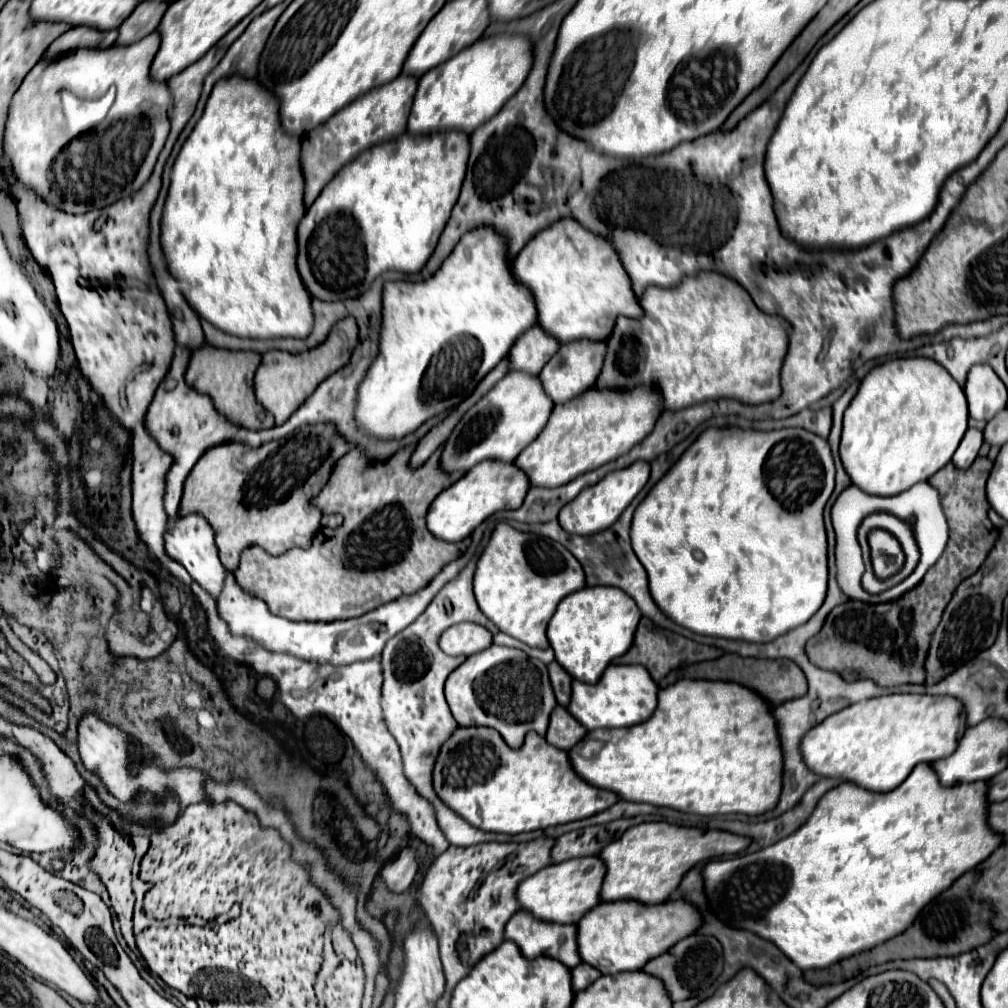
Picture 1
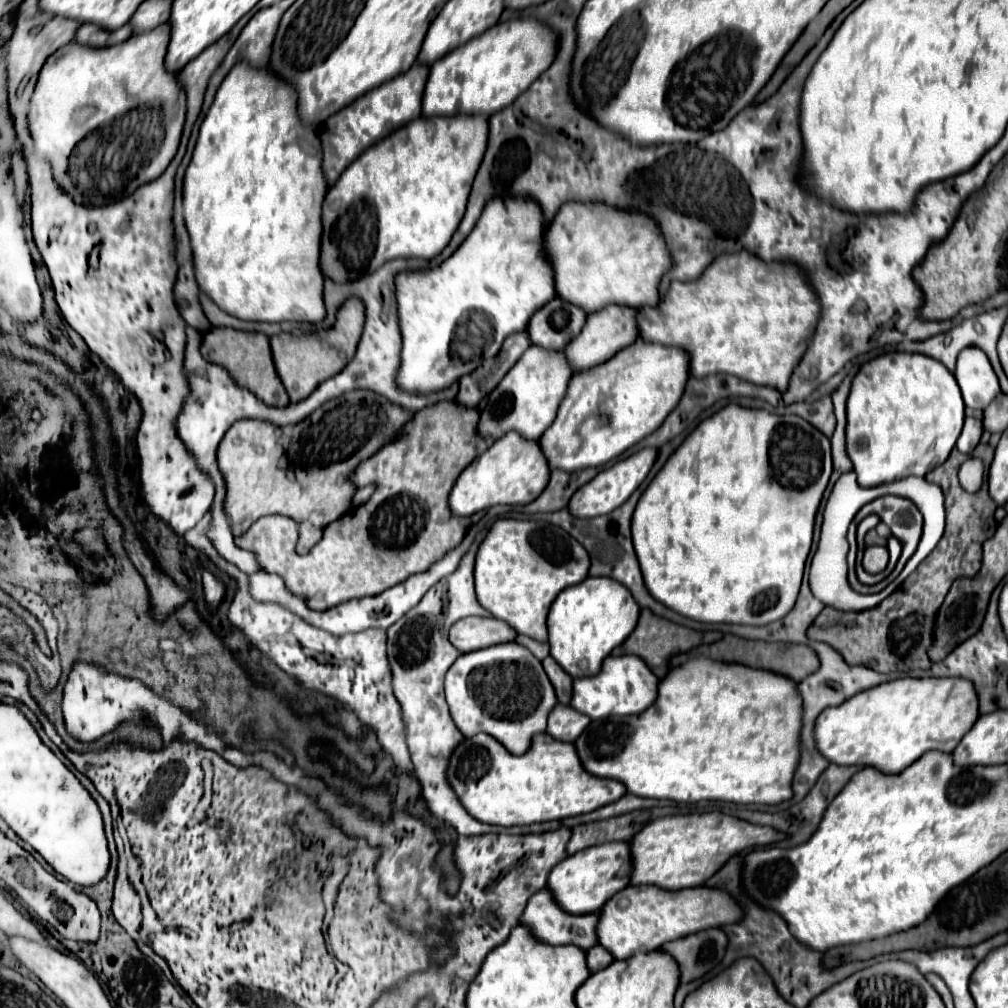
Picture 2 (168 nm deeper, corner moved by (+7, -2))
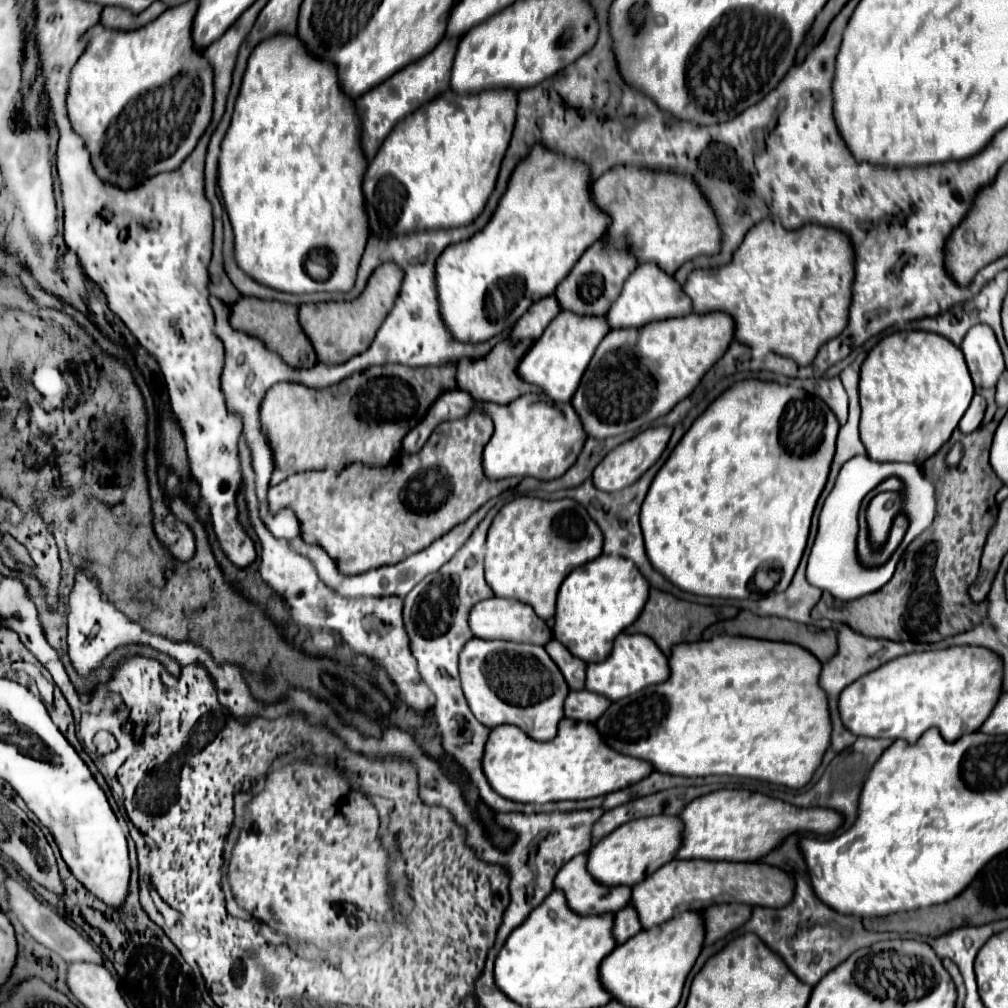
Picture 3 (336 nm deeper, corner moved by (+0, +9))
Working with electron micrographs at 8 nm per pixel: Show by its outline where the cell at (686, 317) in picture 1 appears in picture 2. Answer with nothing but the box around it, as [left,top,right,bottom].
[637,251,817,393]

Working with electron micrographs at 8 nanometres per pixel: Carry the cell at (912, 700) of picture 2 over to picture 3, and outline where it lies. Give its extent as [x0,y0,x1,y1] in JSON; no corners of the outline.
[838,646,1002,742]

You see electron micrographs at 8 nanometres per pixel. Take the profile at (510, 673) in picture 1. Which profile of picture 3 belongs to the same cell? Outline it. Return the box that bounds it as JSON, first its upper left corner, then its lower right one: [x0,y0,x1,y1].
[460,638,570,742]

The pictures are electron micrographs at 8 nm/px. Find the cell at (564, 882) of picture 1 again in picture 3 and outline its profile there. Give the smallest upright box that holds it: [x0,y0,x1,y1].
[588,816,684,886]

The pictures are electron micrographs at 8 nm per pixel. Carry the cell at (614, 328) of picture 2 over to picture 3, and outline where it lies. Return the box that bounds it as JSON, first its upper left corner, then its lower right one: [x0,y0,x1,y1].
[606,262,692,328]

